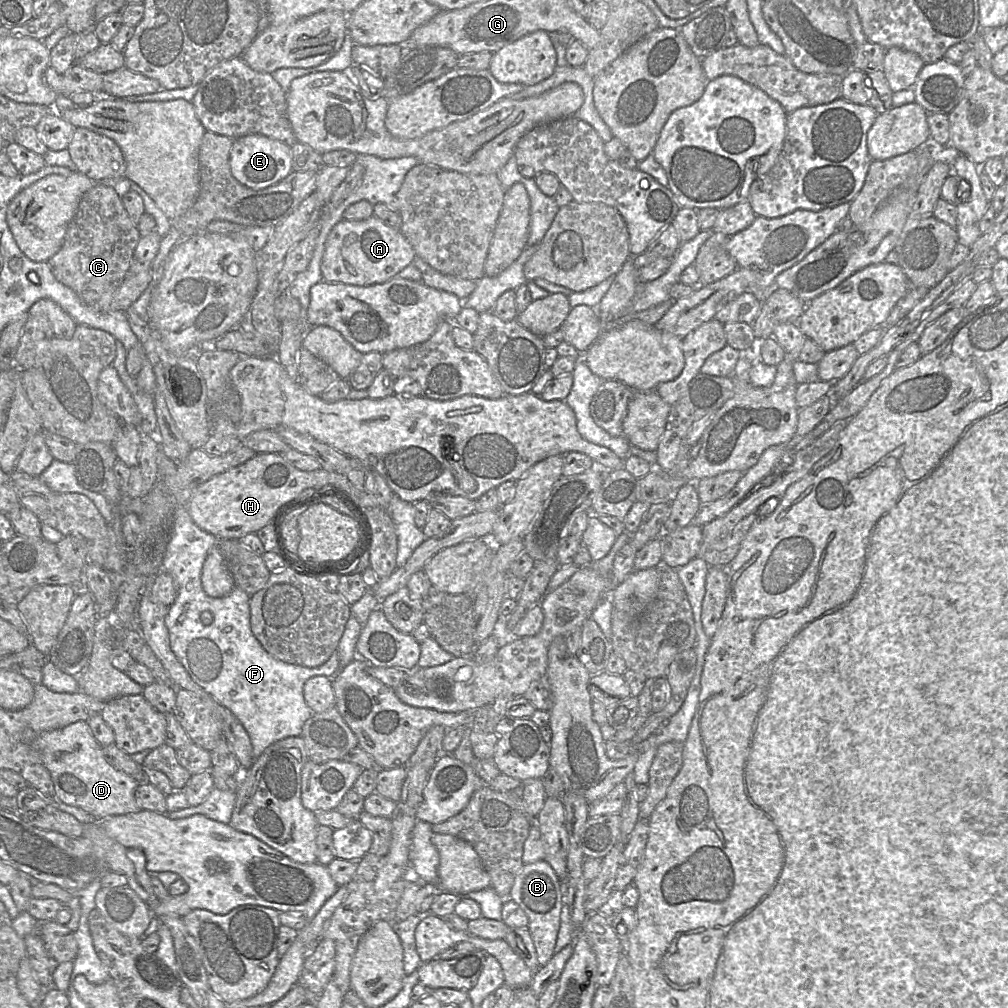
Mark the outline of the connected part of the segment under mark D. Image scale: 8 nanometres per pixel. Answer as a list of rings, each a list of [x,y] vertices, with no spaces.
[[[86,721],[44,732],[37,739],[37,751],[51,775],[55,797],[59,801],[79,807],[97,820],[138,812],[141,808],[135,790],[139,782],[110,765],[102,749]]]

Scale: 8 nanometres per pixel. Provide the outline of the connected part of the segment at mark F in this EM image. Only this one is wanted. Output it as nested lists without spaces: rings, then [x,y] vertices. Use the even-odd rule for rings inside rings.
[[[186,507],[176,508],[162,571],[172,577],[177,595],[173,604],[167,609],[165,626],[168,630],[170,648],[176,658],[196,684],[237,717],[250,737],[253,756],[257,759],[273,743],[301,735],[304,723],[313,714],[304,699],[304,684],[313,676],[333,678],[340,670],[339,657],[335,651],[327,662],[314,668],[280,661],[266,652],[251,631],[249,605],[251,596],[240,588],[234,588],[228,595],[220,598],[206,595],[201,584],[201,571],[209,550],[217,546],[218,541],[215,536],[194,523]]]

